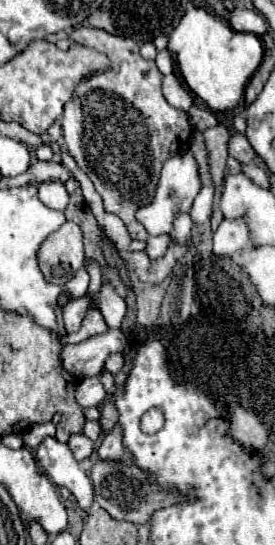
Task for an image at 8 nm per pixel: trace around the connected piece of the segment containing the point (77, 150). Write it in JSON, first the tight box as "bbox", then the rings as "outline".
{"bbox":[64,26,192,258],"outline":[[[76,26],[70,40],[92,48],[110,60],[110,68],[96,70],[84,78],[70,102],[64,106],[64,140],[80,170],[94,182],[104,210],[122,218],[132,238],[146,240],[150,258],[164,256],[170,236],[148,236],[134,218],[134,208],[148,204],[154,194],[162,160],[188,148],[192,126],[188,114],[170,106],[162,96],[162,74],[154,60],[144,60],[132,38],[120,38],[92,26]]]}

